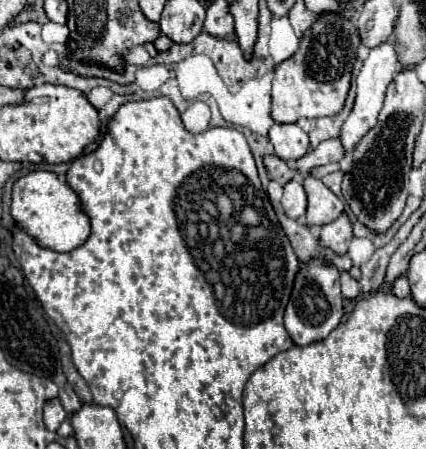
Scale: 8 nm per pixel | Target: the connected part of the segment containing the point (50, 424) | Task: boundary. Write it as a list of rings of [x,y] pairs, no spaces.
[[[51,399],[45,403],[43,407],[43,421],[45,421],[45,427],[49,431],[57,431],[59,425],[67,419],[67,411],[63,409],[61,401],[59,399]]]

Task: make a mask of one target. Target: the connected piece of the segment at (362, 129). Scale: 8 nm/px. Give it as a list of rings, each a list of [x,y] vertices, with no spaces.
[[[387,41],[375,49],[369,51],[369,57],[367,61],[363,63],[361,67],[361,73],[357,77],[357,97],[355,97],[355,105],[353,105],[353,111],[349,113],[347,121],[343,123],[341,127],[341,145],[345,149],[345,155],[349,155],[353,151],[353,147],[375,127],[377,123],[377,117],[379,117],[379,111],[383,107],[383,99],[385,99],[385,91],[389,87],[389,83],[393,81],[393,75],[397,75],[399,71],[399,63],[397,63],[397,55],[393,51],[393,43]]]

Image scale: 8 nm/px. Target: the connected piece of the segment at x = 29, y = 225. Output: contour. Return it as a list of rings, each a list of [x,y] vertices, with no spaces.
[[[31,171],[19,177],[11,193],[11,217],[21,231],[37,241],[39,247],[49,247],[57,253],[77,249],[91,235],[91,223],[85,215],[79,195],[53,171]]]

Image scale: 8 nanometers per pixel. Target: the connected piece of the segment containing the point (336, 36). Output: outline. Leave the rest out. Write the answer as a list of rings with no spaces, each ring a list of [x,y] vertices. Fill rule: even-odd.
[[[321,15],[317,17],[315,25],[311,27],[311,35],[303,35],[301,37],[301,45],[299,51],[283,61],[281,65],[275,67],[275,77],[273,77],[273,109],[271,109],[271,117],[275,123],[297,123],[297,119],[307,117],[327,117],[327,115],[335,115],[343,109],[347,91],[349,91],[349,81],[351,81],[351,69],[355,63],[355,53],[359,47],[359,33],[353,27],[353,23],[349,19],[337,17],[337,15]]]

